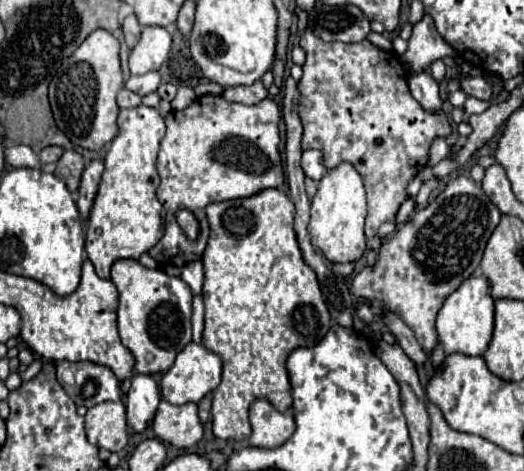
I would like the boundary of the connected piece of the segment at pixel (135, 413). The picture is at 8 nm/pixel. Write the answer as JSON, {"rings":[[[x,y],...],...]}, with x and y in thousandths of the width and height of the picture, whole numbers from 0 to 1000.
{"rings":[[[261,792],[250,805],[250,826],[242,834],[242,898],[258,919],[273,919],[303,864],[303,826],[288,796]]]}

